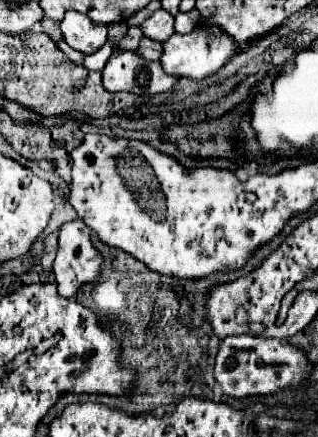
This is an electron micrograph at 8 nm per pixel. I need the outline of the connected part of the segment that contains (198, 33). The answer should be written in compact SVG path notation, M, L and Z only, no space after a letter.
M207 25L207 27L195 27L191 33L181 35L173 33L165 43L163 43L163 57L161 65L165 73L177 75L177 77L189 77L193 81L203 81L205 77L217 73L223 65L229 63L237 53L241 51L239 43L233 37L227 37L219 27Z

